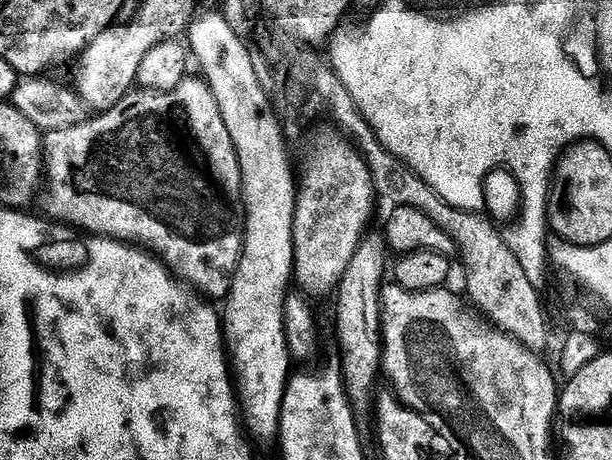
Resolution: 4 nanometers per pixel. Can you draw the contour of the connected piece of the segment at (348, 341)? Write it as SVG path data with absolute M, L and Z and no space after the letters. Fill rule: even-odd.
M369 231L360 241L354 258L350 258L350 266L340 279L340 287L335 293L336 304L336 336L340 339L340 352L344 355L342 375L344 387L348 390L348 399L357 409L373 403L377 391L376 379L381 379L381 356L384 346L381 332L382 309L381 292L385 288L384 271L389 271L390 249L383 231Z

